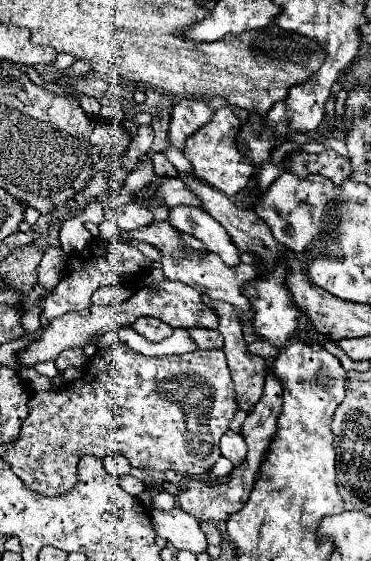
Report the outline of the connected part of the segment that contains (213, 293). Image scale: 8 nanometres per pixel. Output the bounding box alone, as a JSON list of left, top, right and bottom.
[133,221,259,311]

